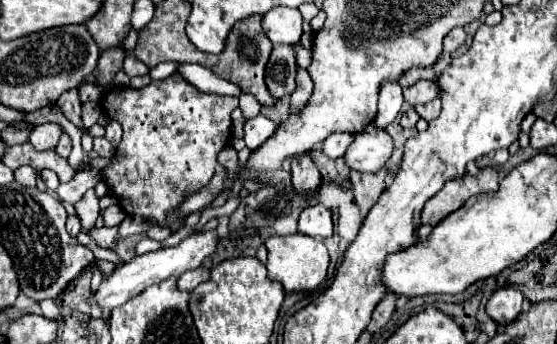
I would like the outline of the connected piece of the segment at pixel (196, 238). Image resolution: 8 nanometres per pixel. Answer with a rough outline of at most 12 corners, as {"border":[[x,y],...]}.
{"border":[[215,230],[117,266],[89,304],[113,310],[151,284],[201,266]]}

